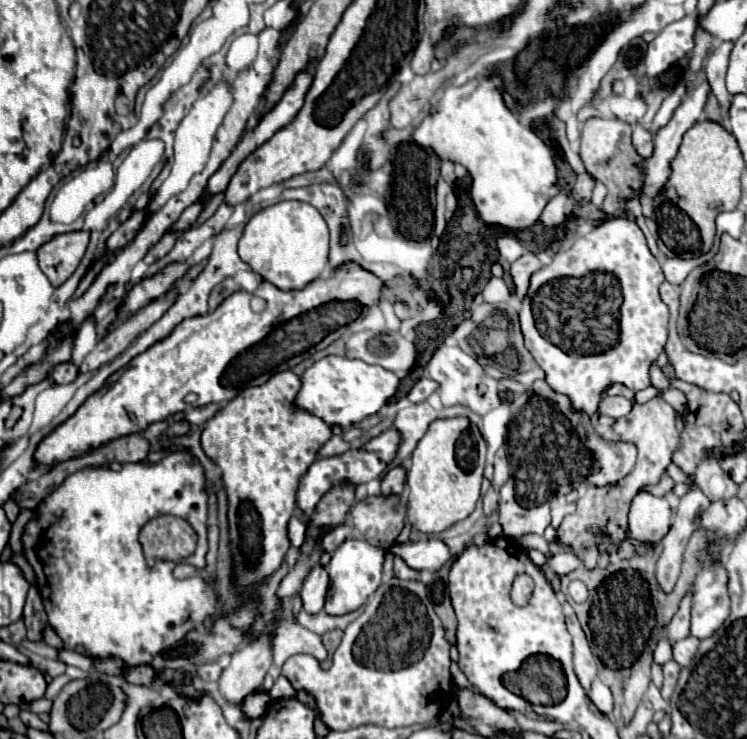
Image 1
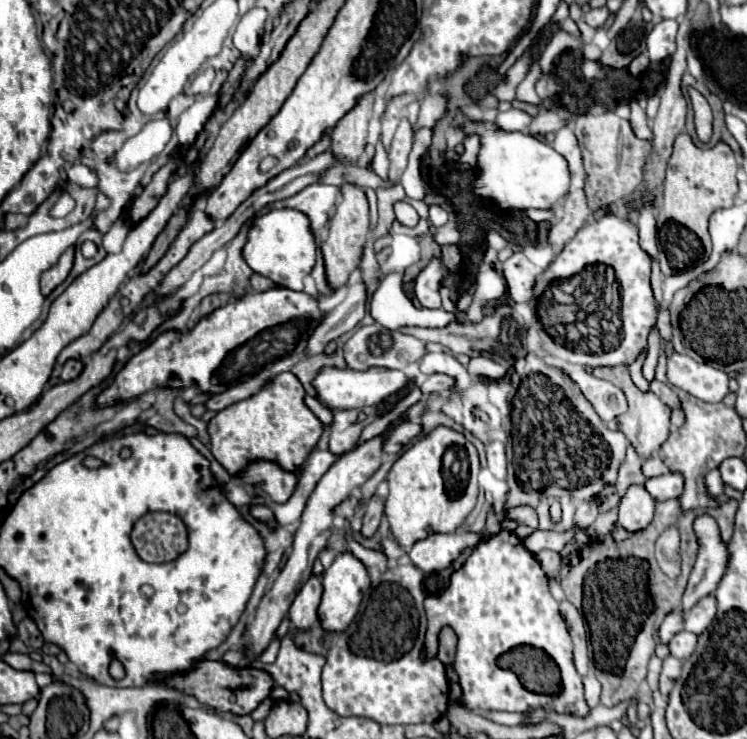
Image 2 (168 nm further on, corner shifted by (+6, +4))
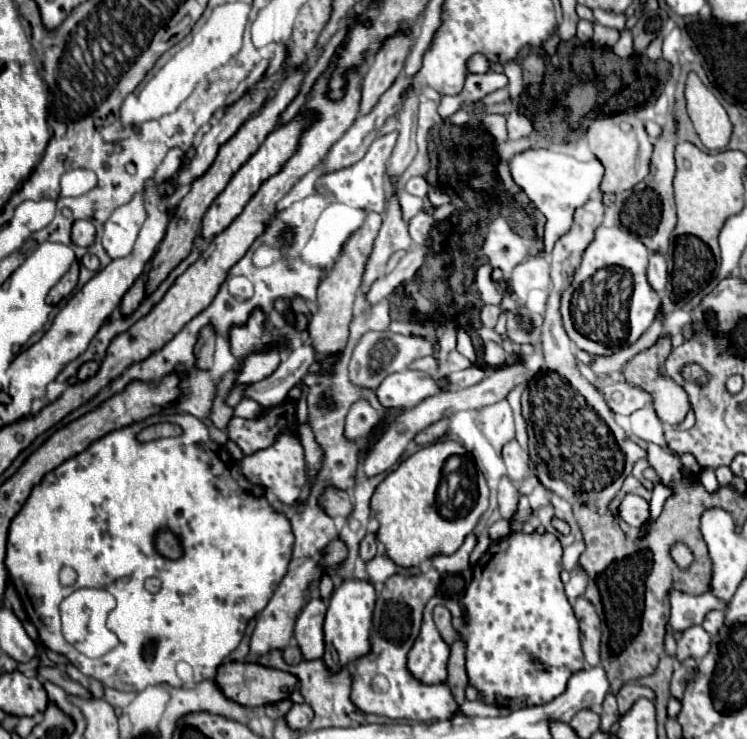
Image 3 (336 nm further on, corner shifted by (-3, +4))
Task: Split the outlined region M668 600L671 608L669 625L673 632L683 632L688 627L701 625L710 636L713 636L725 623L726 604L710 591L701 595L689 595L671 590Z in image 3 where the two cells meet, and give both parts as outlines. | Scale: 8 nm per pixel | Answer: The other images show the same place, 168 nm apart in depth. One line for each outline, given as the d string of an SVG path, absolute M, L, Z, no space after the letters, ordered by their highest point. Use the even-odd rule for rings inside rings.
M671 590L668 600L671 608L669 625L673 628L673 632L683 632L688 627L701 625L708 612L724 611L726 608L725 602L717 599L710 591L701 595L689 595L682 591Z
M713 610L708 612L705 615L704 622L702 622L701 627L705 629L705 631L710 634L710 636L716 635L717 631L721 629L721 627L725 623L725 612L719 610Z

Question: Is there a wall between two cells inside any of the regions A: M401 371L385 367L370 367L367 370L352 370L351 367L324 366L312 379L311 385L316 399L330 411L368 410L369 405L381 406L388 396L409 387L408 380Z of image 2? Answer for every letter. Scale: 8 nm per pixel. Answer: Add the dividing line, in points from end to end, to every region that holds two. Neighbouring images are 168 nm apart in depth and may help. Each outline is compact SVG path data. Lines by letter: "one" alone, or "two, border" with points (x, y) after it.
A: one

